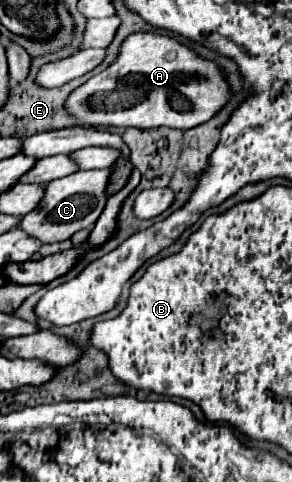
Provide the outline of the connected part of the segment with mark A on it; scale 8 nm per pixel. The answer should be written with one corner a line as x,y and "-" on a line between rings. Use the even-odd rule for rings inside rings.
130,34
112,64
72,90
64,110
84,126
168,126
186,130
210,120
228,100
222,72
170,36
-
144,94
144,98
142,98

